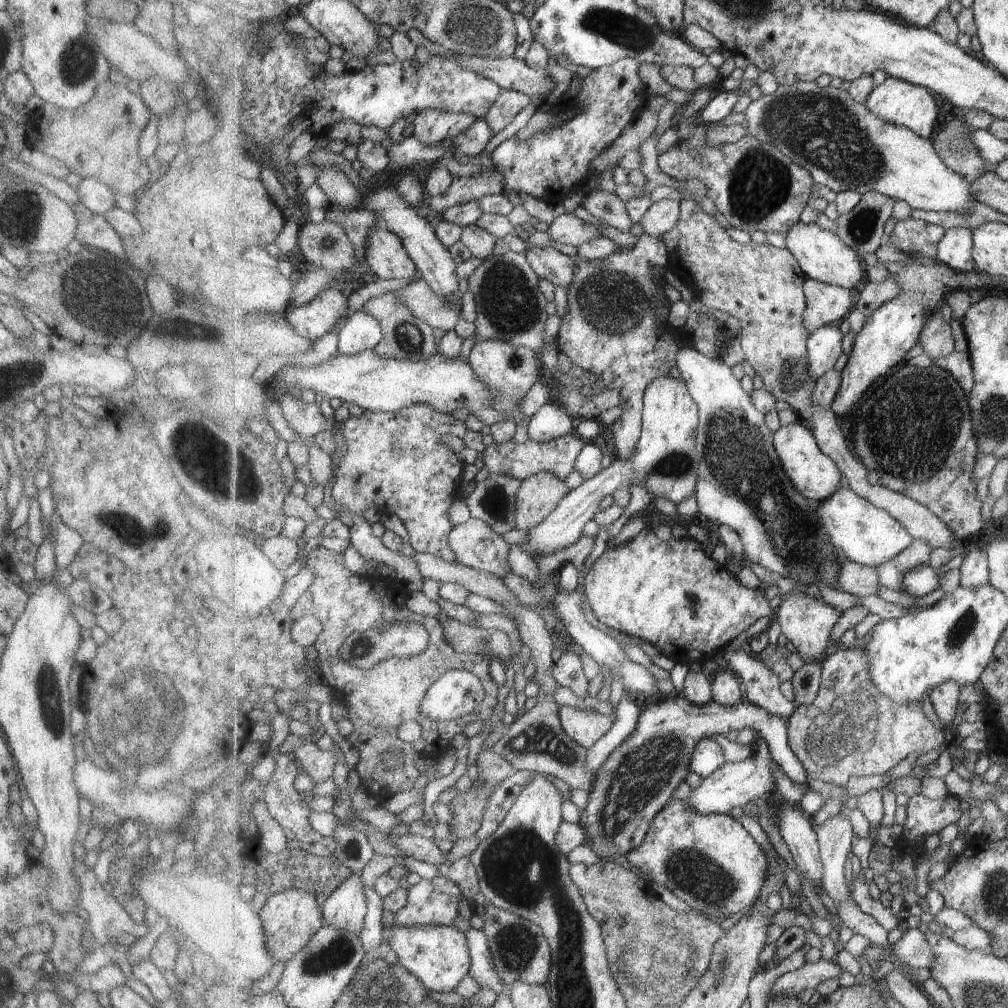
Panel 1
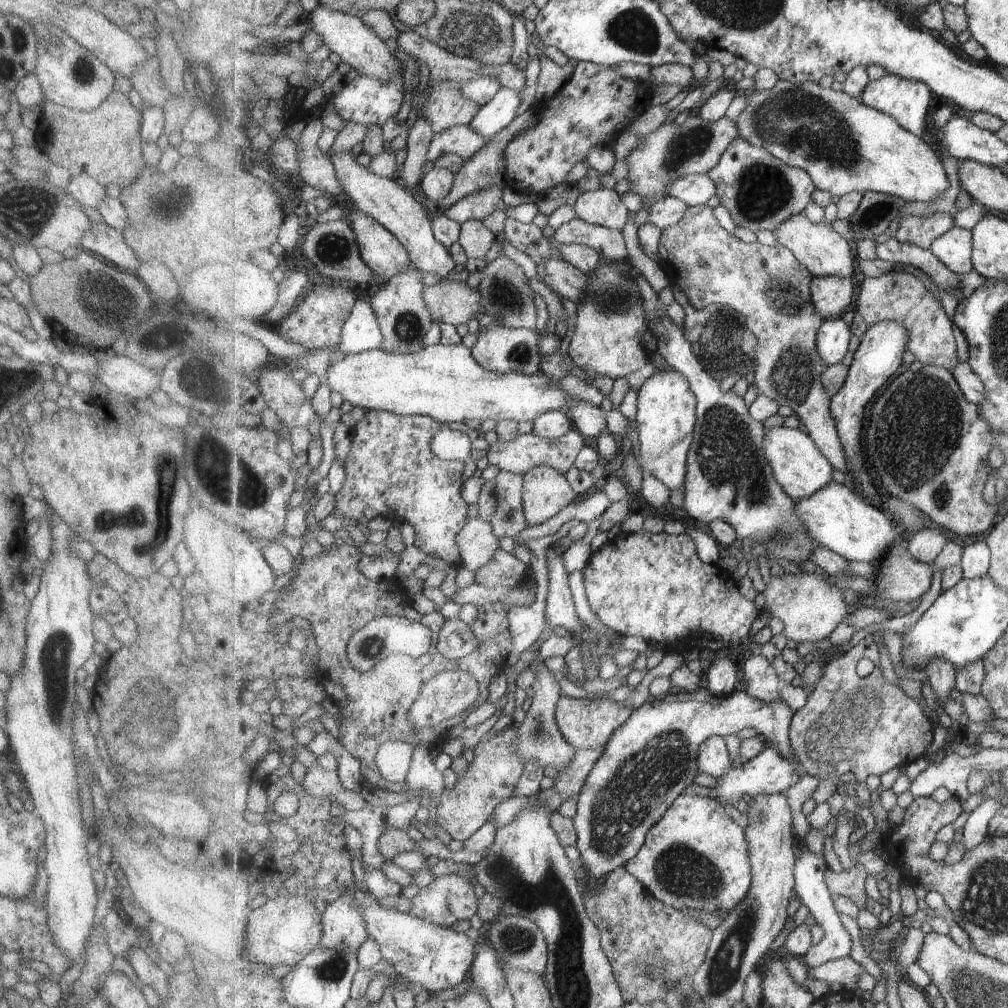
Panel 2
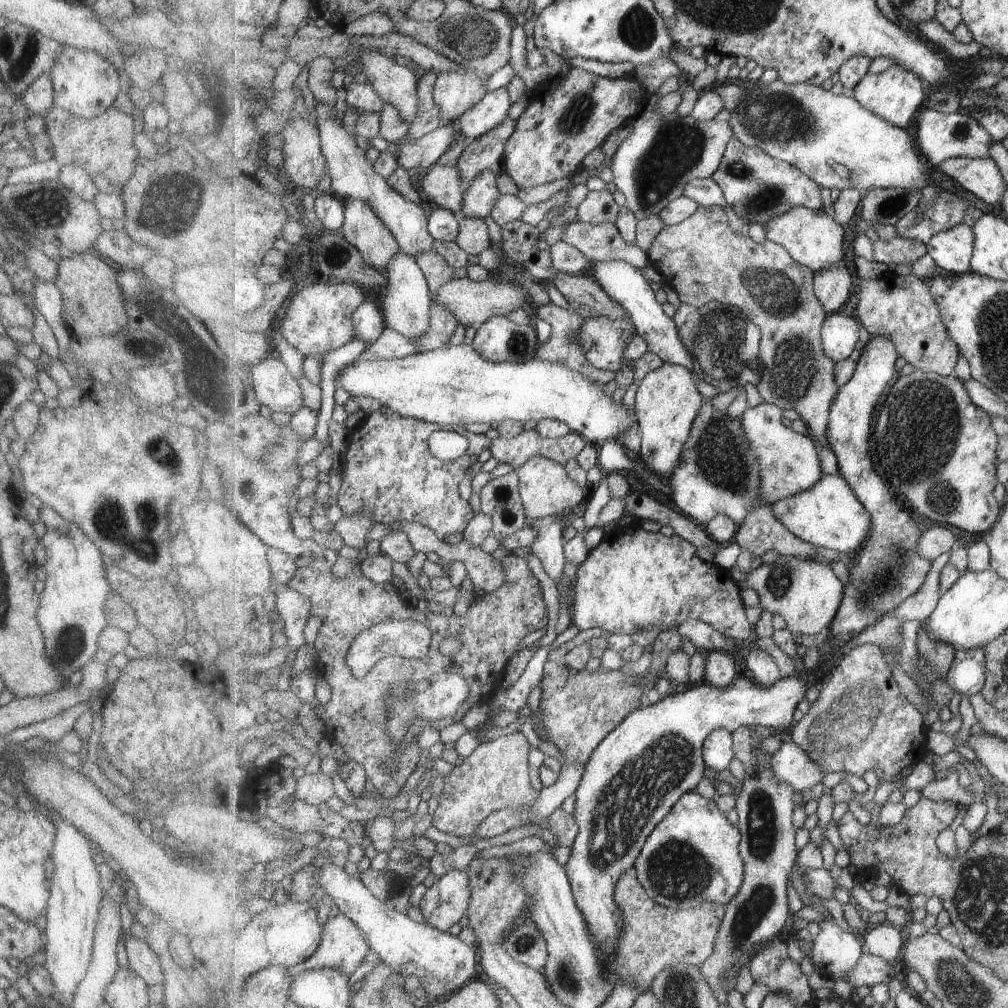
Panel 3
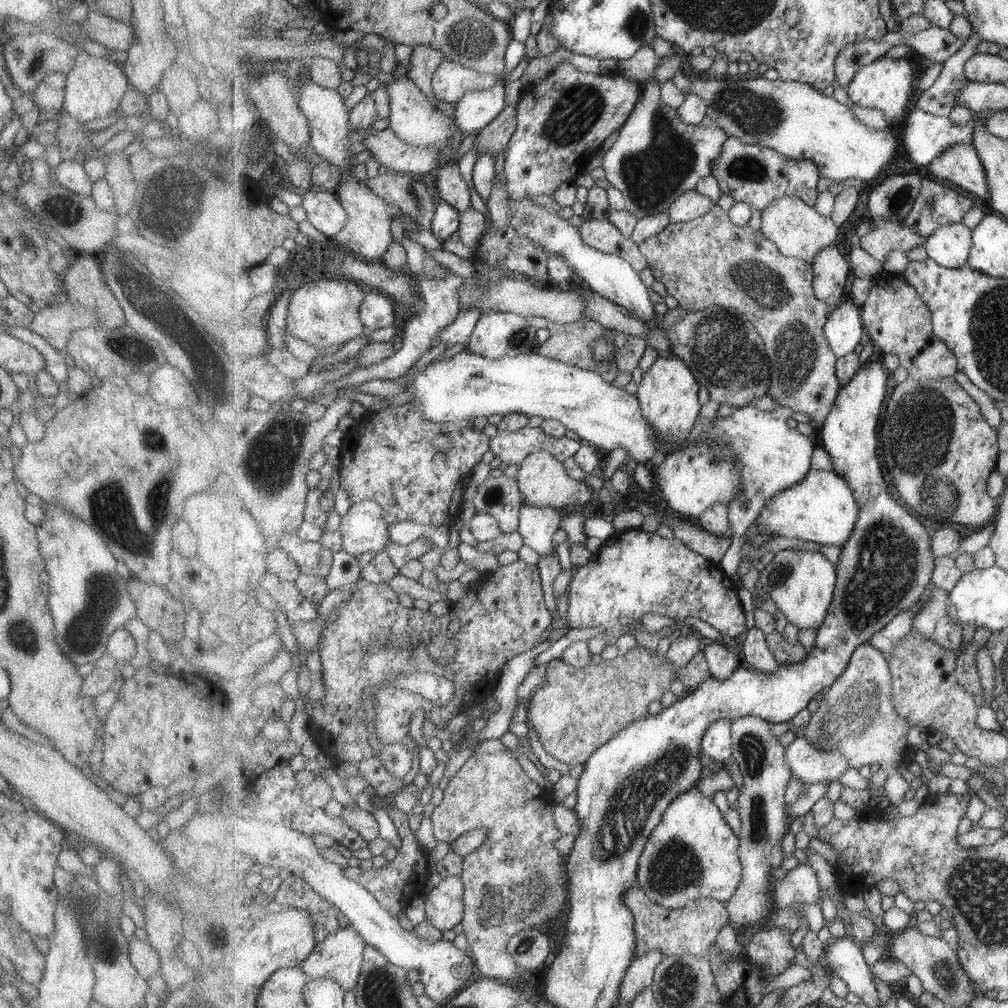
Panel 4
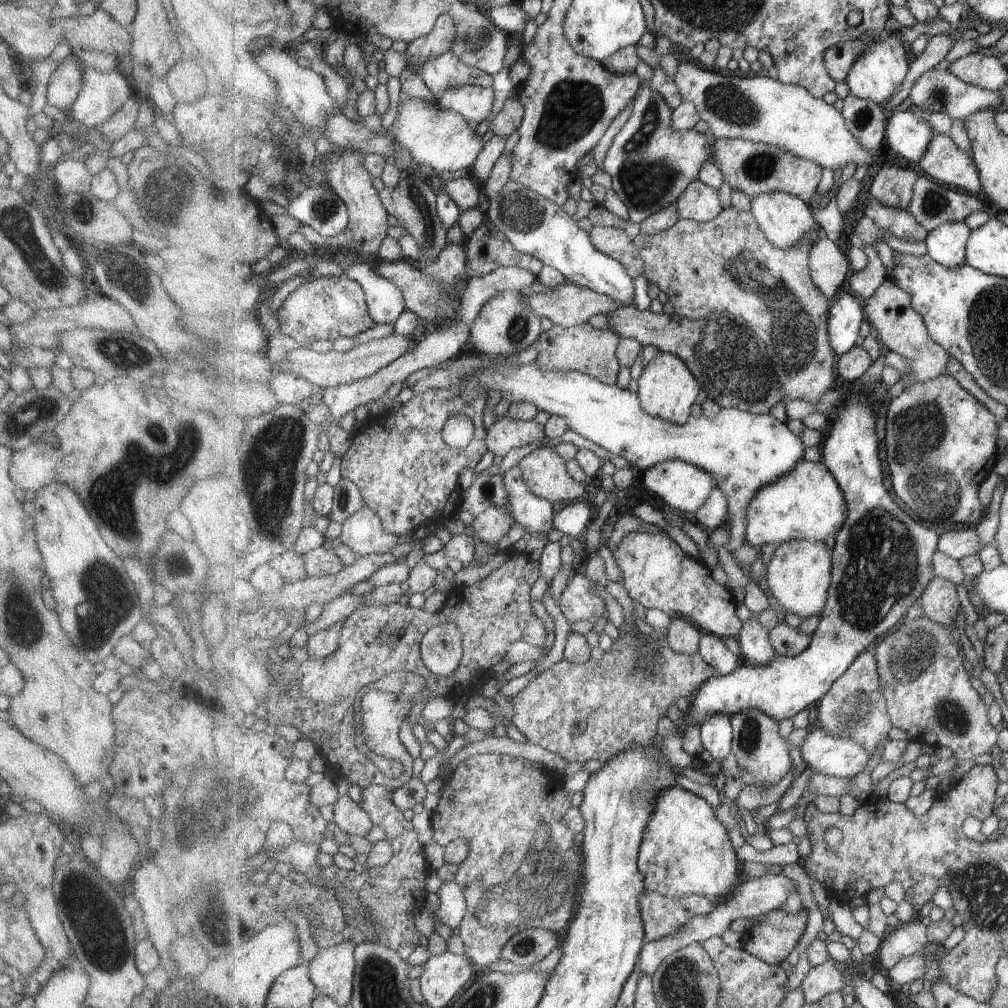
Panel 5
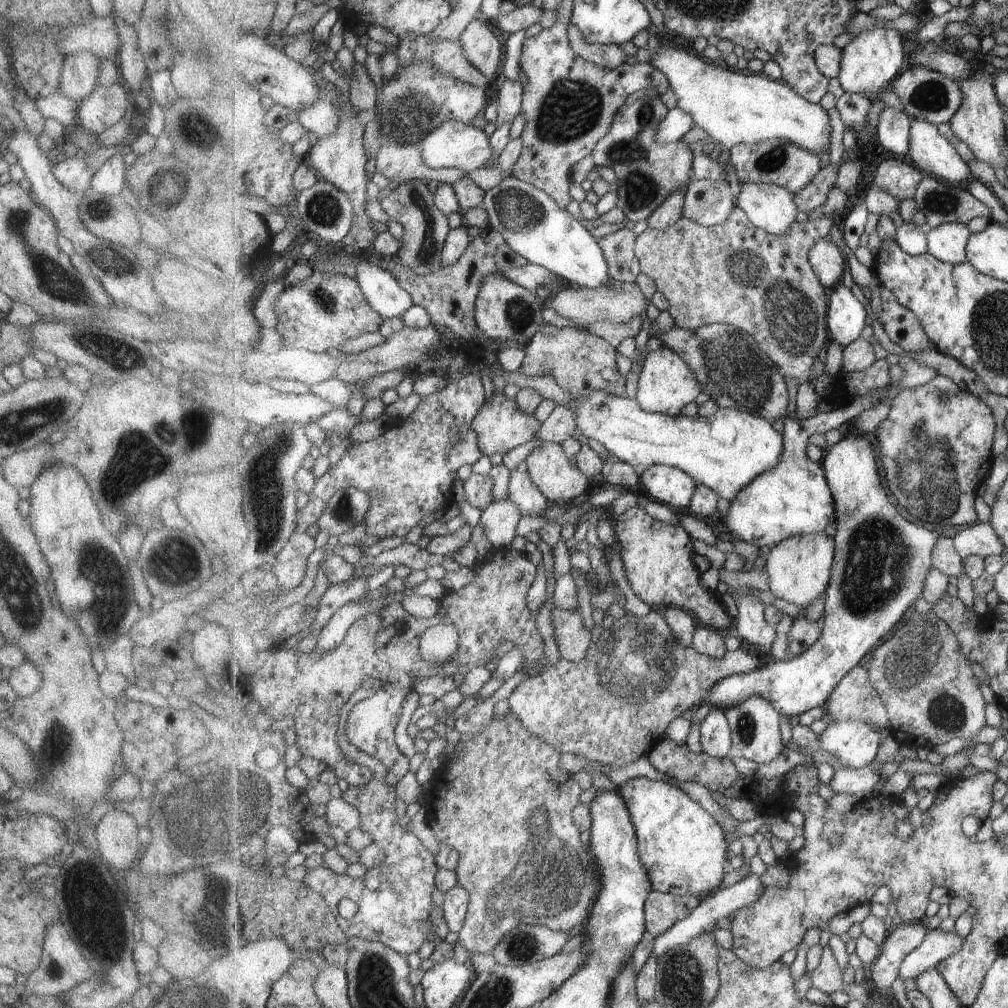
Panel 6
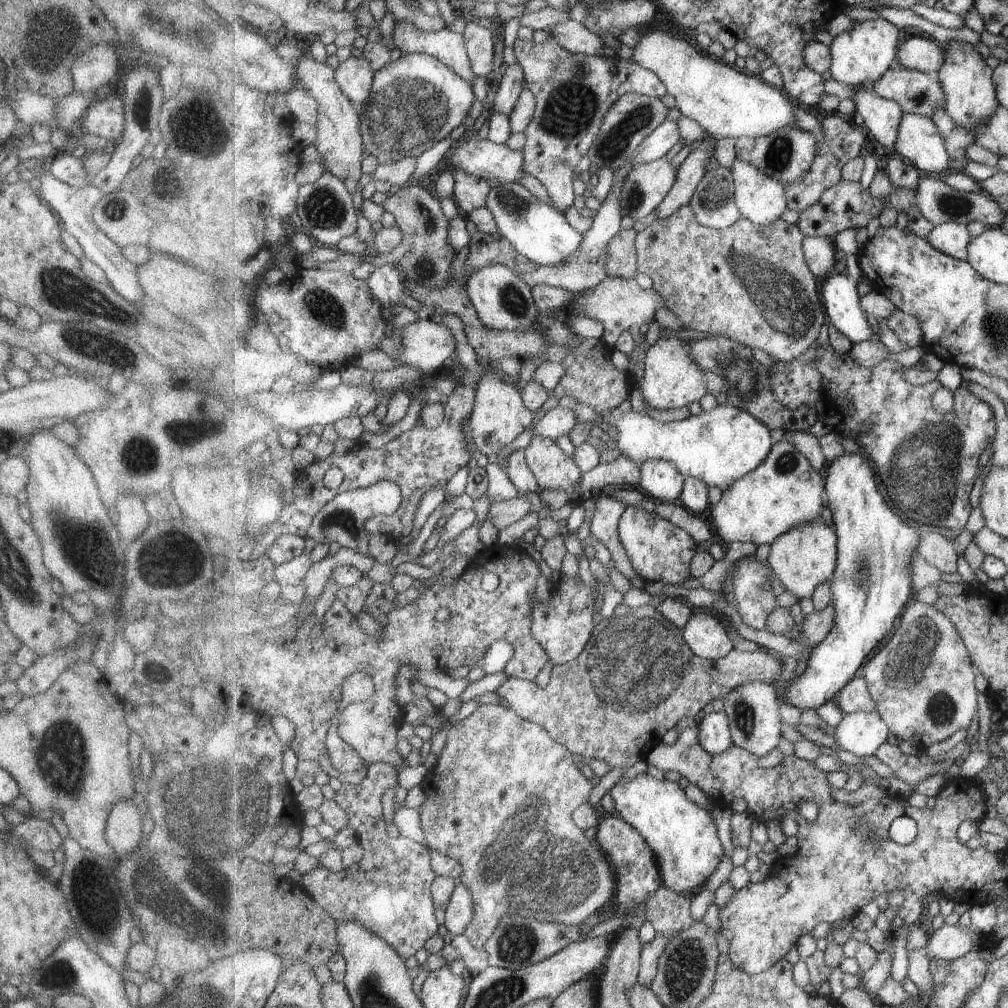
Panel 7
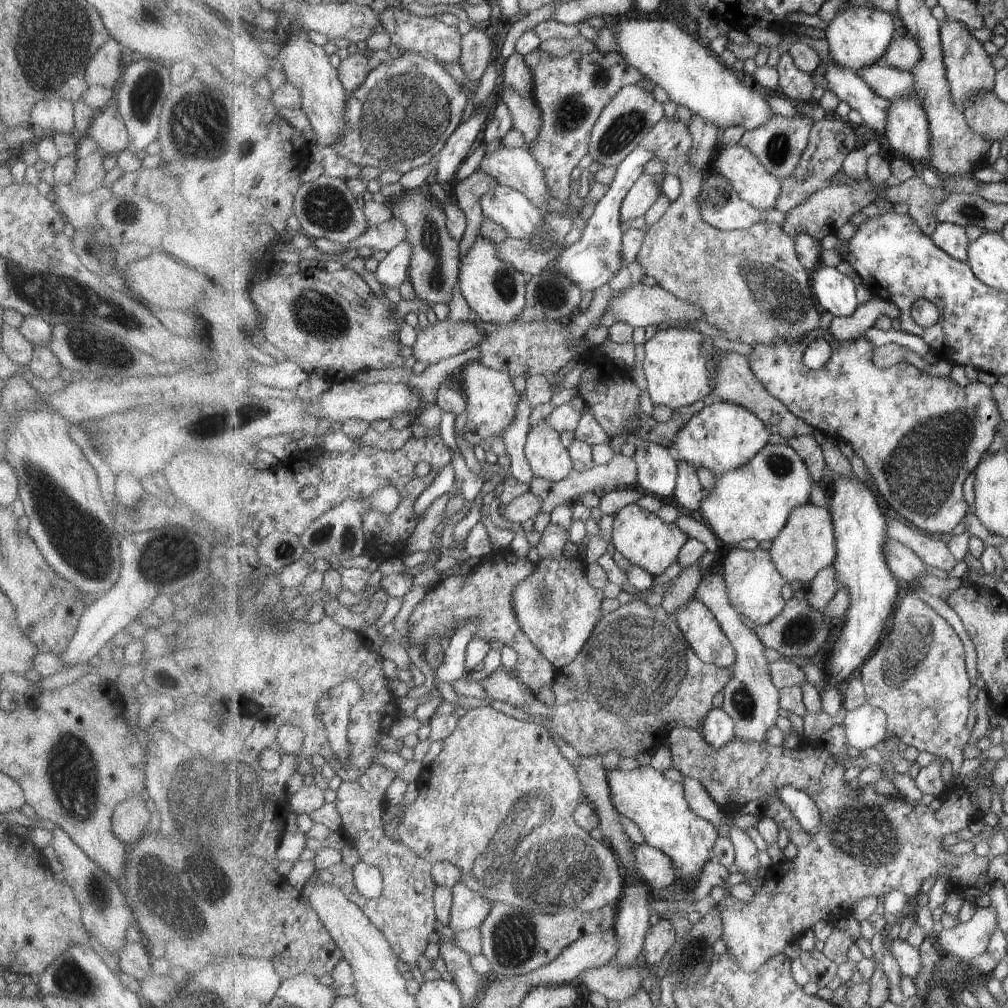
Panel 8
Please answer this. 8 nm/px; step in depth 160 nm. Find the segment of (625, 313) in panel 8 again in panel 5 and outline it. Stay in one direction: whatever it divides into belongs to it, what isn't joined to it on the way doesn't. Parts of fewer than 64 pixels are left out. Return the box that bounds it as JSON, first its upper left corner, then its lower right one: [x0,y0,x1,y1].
[524,282,625,327]

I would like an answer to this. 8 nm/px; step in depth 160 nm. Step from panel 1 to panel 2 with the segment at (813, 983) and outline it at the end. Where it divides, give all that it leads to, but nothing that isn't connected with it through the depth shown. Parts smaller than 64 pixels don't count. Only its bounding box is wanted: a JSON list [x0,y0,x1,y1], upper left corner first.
[807,958,865,990]

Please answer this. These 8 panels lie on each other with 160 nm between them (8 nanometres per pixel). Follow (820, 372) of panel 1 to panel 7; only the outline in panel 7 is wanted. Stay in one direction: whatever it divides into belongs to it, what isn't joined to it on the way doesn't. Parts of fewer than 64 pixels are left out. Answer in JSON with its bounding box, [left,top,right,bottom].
[821,254,873,343]

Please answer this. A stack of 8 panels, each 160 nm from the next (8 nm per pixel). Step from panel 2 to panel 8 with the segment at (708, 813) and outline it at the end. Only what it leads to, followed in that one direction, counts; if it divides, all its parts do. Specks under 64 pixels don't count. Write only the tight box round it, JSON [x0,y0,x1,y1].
[606,765,720,880]

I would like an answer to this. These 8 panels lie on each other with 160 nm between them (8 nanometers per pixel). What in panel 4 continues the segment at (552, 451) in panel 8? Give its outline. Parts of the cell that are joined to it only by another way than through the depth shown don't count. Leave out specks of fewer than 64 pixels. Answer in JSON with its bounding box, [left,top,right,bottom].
[517,451,598,513]

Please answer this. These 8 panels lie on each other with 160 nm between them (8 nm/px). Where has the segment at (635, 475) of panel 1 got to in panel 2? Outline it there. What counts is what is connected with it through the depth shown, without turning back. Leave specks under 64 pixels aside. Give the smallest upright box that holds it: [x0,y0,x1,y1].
[637,370,697,491]

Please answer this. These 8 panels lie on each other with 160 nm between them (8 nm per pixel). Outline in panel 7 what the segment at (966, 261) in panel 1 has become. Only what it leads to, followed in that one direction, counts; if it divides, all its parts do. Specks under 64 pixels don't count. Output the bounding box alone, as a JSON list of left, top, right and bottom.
[926,221,973,261]

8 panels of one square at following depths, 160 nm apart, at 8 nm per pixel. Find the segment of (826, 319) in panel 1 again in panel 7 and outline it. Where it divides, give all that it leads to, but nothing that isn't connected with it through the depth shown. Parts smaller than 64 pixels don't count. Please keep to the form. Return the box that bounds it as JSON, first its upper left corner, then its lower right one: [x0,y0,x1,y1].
[804,237,837,280]

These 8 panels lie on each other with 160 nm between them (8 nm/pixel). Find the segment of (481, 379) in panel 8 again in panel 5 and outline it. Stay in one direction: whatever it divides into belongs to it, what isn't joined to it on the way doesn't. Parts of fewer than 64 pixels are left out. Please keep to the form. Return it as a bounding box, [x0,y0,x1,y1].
[486,416,546,456]

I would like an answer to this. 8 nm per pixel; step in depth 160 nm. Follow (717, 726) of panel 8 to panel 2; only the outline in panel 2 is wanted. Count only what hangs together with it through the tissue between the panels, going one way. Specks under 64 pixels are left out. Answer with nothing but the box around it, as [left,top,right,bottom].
[698,735,731,778]

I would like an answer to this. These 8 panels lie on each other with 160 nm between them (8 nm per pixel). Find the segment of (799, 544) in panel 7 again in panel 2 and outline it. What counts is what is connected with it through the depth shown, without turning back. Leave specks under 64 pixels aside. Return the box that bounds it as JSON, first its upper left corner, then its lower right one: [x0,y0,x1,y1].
[759,574,855,643]

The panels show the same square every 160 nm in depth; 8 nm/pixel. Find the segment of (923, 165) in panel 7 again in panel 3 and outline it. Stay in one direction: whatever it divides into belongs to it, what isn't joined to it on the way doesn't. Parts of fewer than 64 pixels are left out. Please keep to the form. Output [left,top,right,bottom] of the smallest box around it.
[937,157,1007,207]

